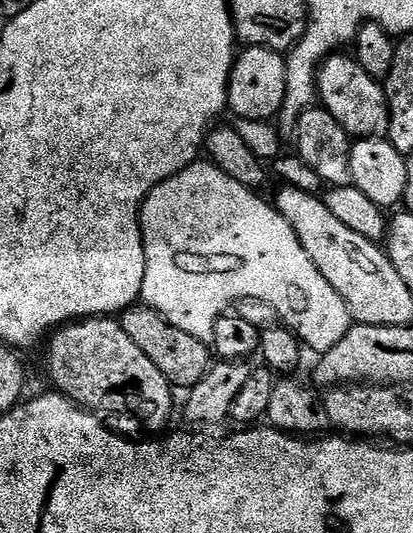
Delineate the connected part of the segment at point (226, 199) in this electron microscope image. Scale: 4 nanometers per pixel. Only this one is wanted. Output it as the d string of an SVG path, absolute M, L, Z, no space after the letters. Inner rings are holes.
M195 161L180 173L153 187L142 202L140 222L144 245L144 285L141 302L160 312L167 321L192 333L200 341L214 342L219 317L231 310L240 299L268 301L279 320L295 332L307 348L315 353L332 349L349 333L352 320L346 302L324 281L324 273L312 265L312 257L304 253L304 245L296 237L292 225L269 202L257 199L251 188L232 181L209 161Z

